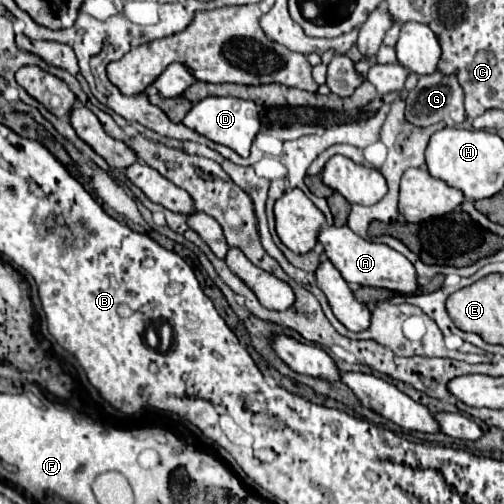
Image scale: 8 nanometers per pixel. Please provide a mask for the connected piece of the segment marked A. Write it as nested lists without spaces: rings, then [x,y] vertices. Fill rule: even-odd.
[[[348,226],[324,228],[318,236],[318,242],[324,244],[326,256],[330,258],[330,262],[334,266],[338,266],[338,270],[350,284],[386,288],[386,290],[400,292],[400,294],[414,294],[418,290],[414,264],[406,256],[402,256],[400,252],[396,252],[394,248],[390,248],[386,244],[376,244],[376,242],[364,240],[358,234],[354,234]]]

